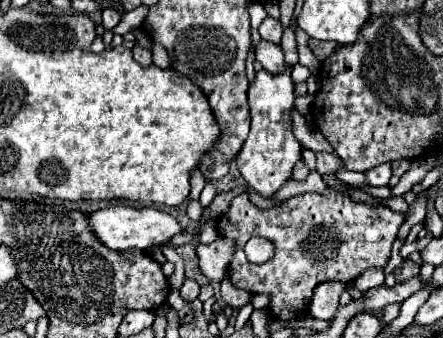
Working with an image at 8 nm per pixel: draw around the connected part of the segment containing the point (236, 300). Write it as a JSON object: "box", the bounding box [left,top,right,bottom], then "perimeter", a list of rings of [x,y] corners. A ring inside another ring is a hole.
{"box":[221,276,251,308],"perimeter":[[[225,276],[225,278],[221,280],[221,298],[223,298],[225,304],[229,304],[231,308],[241,308],[241,306],[245,306],[245,304],[249,302],[251,294],[245,292],[245,290],[235,288],[235,286],[231,284],[231,280],[229,280],[229,276]]]}

